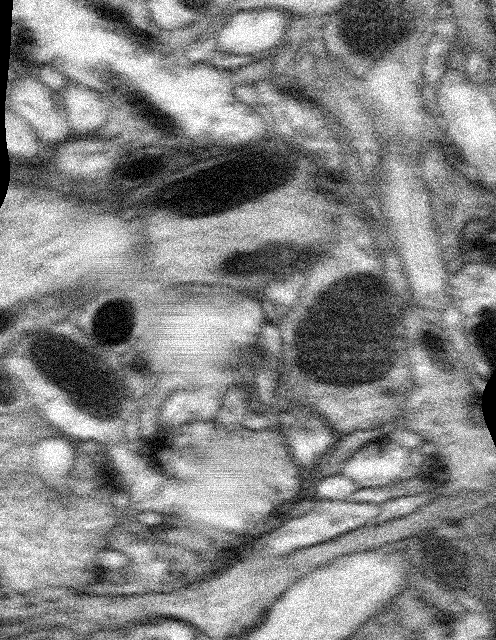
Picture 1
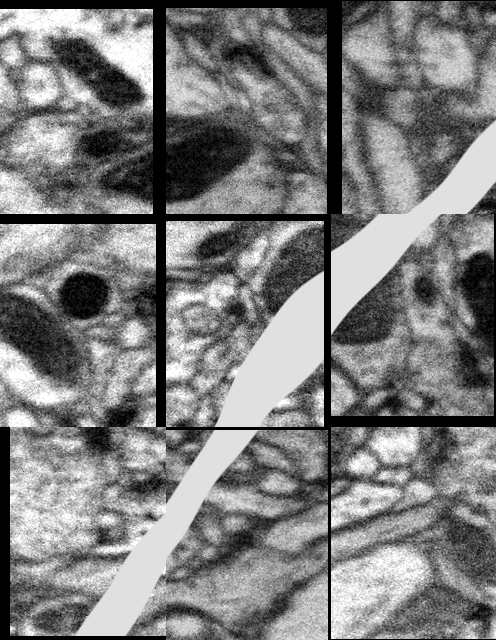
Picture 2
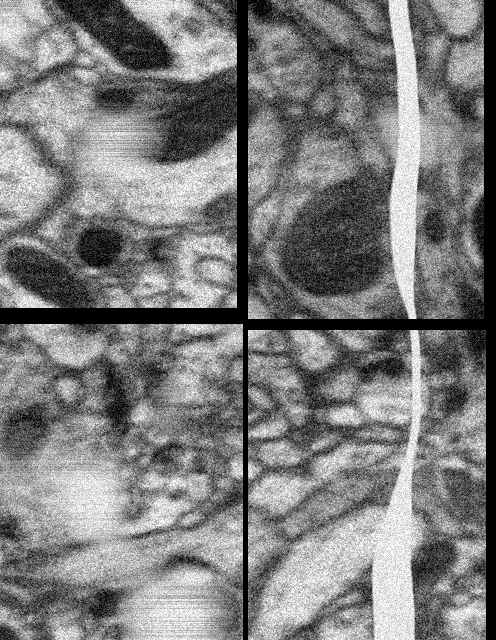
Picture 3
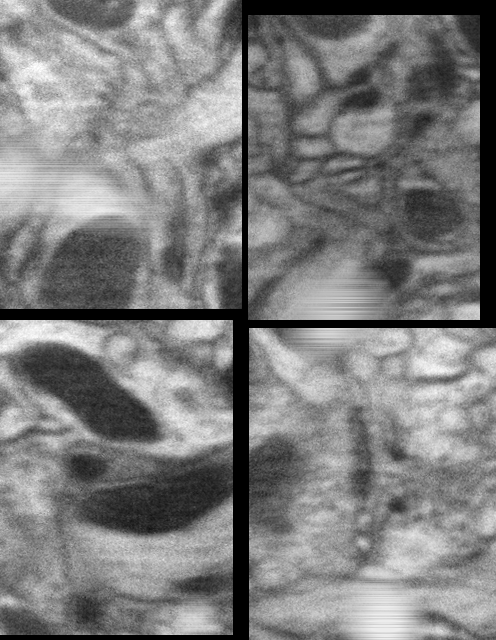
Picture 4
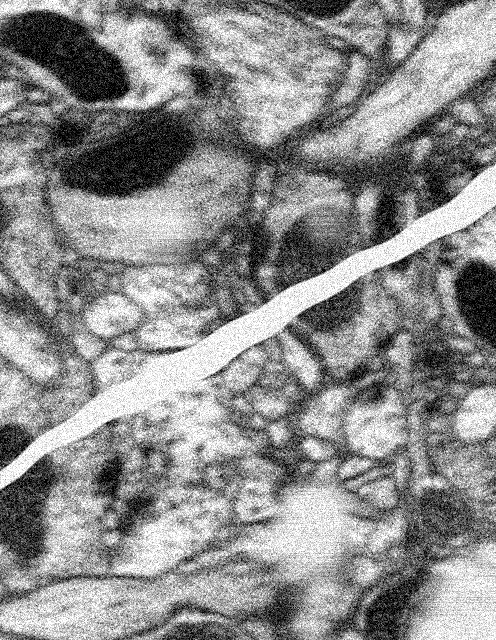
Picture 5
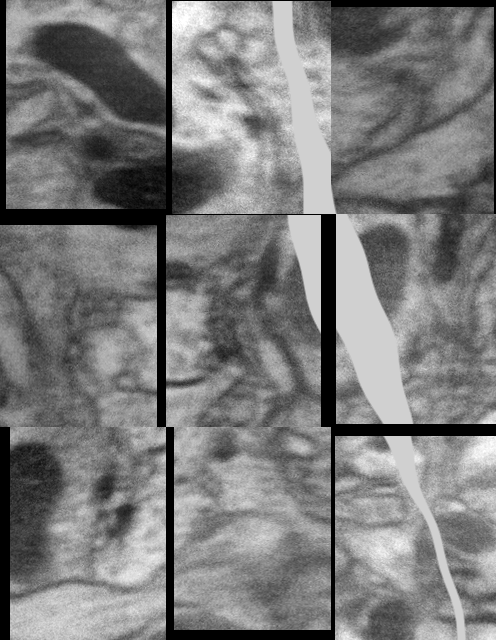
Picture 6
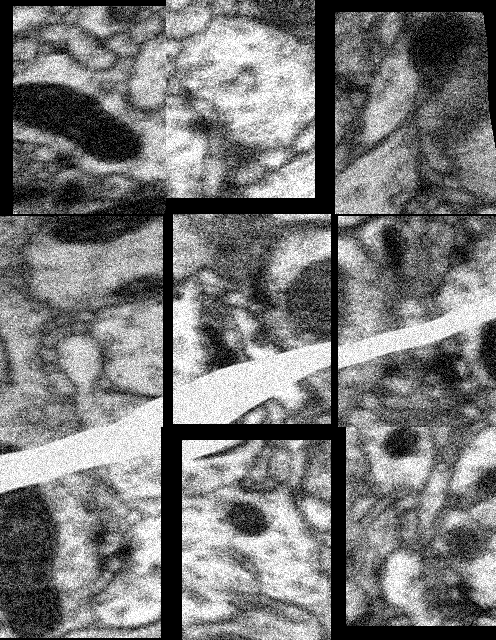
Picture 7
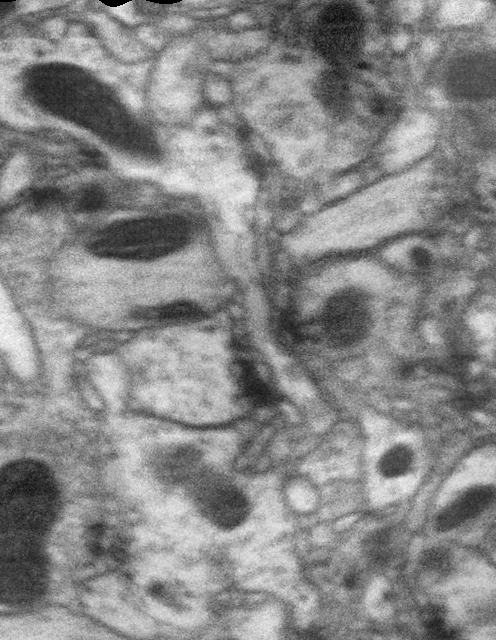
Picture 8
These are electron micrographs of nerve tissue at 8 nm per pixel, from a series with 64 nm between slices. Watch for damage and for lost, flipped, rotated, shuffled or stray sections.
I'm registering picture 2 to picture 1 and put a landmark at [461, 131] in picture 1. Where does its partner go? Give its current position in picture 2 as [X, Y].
[437, 74]

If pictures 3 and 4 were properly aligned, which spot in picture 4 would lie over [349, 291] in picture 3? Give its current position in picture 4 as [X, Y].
[344, 36]

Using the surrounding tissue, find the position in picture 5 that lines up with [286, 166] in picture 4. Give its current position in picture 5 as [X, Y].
[301, 470]

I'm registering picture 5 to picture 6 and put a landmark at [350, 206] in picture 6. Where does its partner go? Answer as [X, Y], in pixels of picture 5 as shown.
[295, 182]

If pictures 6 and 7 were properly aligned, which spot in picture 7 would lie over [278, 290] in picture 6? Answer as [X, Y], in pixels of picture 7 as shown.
[270, 304]

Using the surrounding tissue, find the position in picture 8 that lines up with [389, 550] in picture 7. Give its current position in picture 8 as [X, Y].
[365, 563]

